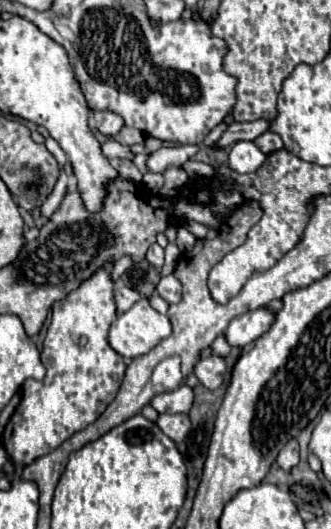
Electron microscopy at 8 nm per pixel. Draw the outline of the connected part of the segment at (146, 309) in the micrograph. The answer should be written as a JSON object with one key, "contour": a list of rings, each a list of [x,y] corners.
{"contour":[[[140,298],[128,312],[120,314],[108,334],[110,346],[126,360],[150,352],[160,340],[172,332],[170,320],[156,312],[148,298]]]}

